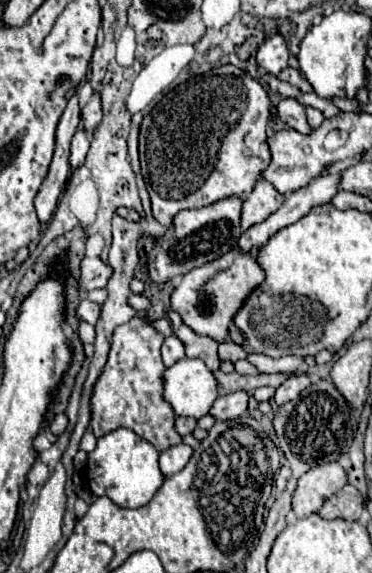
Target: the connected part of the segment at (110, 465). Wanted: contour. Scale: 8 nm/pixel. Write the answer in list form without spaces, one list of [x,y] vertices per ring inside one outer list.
[[[119,428],[111,434],[97,438],[97,446],[87,454],[85,478],[87,486],[95,496],[109,496],[115,504],[123,508],[141,508],[163,484],[163,474],[159,470],[159,452],[145,438],[139,438],[133,430]]]

